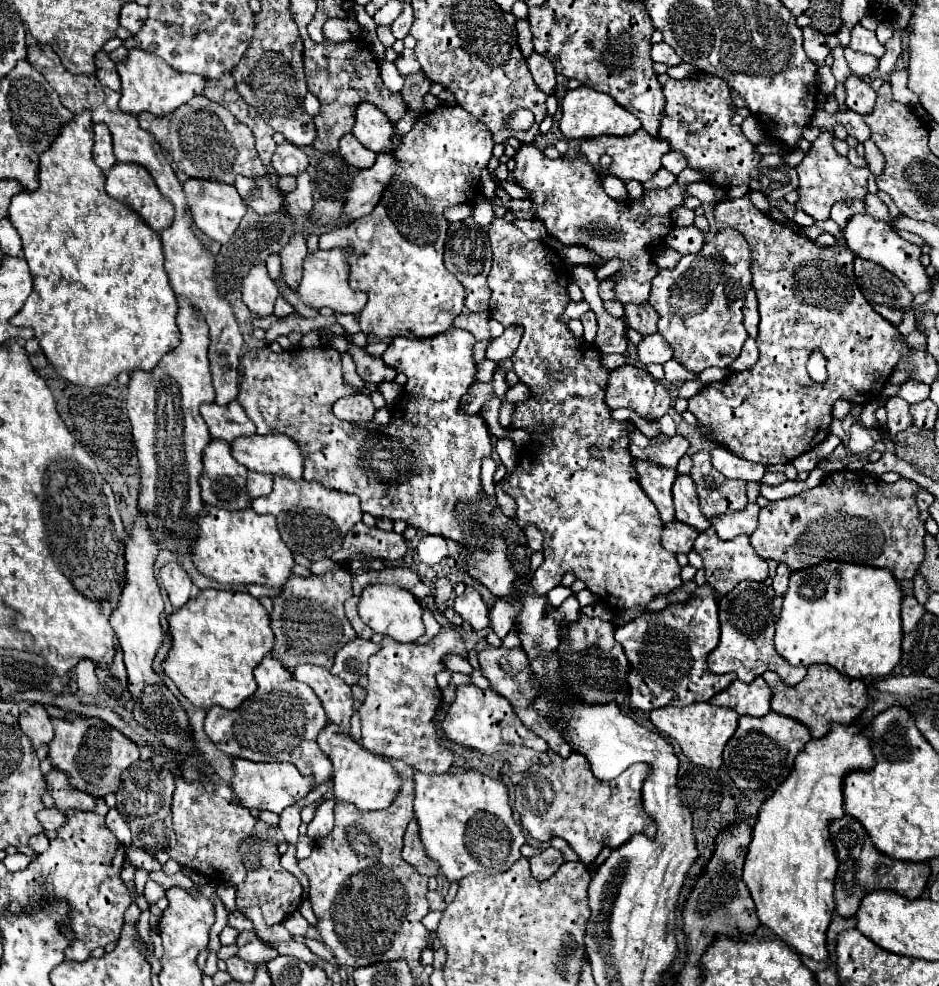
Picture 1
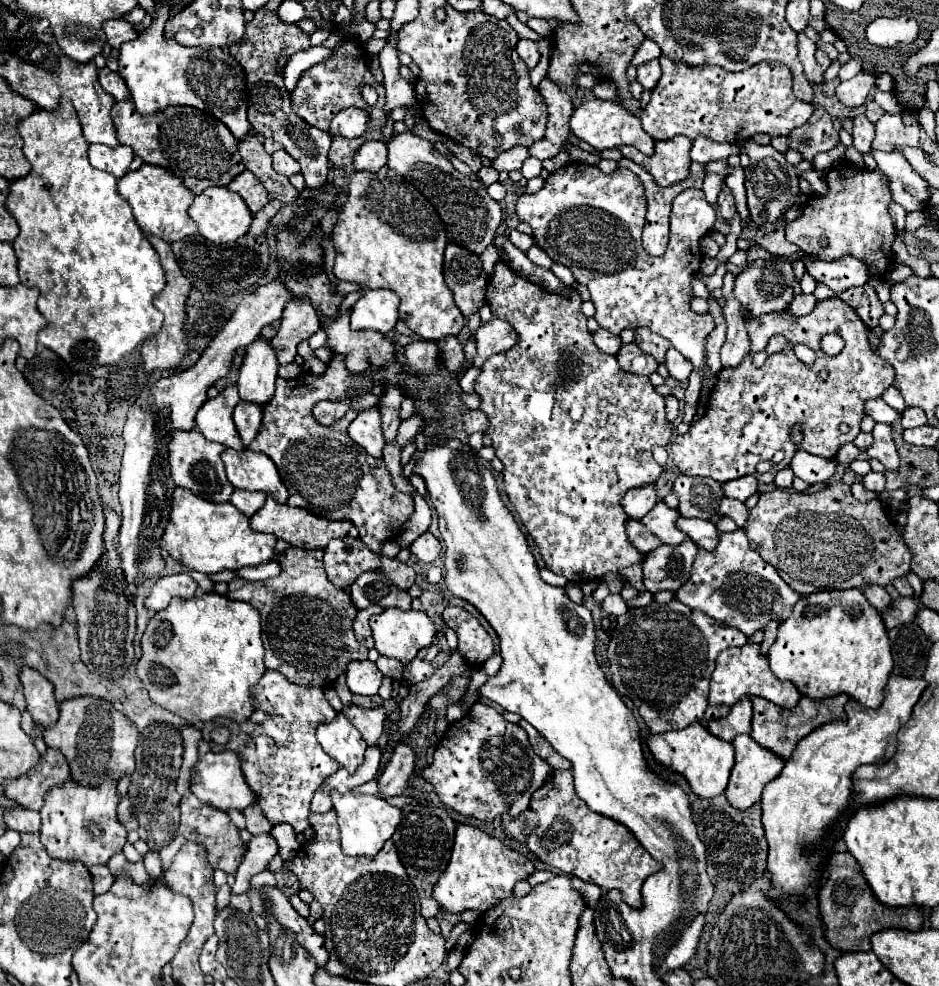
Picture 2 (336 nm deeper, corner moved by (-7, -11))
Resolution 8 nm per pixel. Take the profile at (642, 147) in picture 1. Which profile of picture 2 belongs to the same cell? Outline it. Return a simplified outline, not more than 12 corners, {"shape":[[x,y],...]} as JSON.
{"shape":[[690,138],[656,142],[654,156],[622,146],[660,186],[688,178]]}

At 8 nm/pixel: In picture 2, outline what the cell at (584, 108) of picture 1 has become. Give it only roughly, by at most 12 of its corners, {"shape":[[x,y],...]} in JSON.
{"shape":[[618,102],[574,108],[570,130],[594,150],[628,146],[646,156],[654,140]]}

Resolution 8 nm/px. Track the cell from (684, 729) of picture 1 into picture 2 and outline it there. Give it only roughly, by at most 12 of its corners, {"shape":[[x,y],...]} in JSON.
{"shape":[[700,724],[646,740],[654,760],[696,796],[726,790],[730,742]]}

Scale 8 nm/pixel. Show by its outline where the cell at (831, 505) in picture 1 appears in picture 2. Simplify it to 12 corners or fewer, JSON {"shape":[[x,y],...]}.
{"shape":[[848,484],[772,490],[750,548],[798,594],[888,586],[912,554]]}

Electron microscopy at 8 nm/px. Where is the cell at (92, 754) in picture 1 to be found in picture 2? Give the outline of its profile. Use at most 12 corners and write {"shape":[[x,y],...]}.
{"shape":[[94,696],[44,730],[82,786],[134,772],[140,732]]}

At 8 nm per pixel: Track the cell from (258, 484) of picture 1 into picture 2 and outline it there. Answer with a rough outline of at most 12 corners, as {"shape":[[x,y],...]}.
{"shape":[[234,490],[230,502],[246,516],[260,510],[266,494]]}

